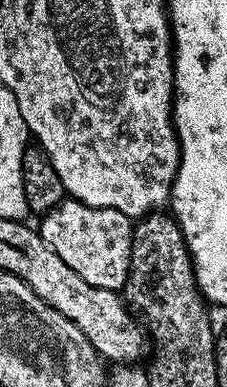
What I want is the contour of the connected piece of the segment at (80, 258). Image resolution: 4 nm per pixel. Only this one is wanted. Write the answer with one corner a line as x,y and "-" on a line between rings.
65,198
57,208
51,208
50,211
43,213
41,220
44,221
38,224
40,237
55,250
58,258
62,258
62,262
66,262
66,266
70,266
70,270
74,270
74,274
82,274
82,278
86,278
90,286
102,286
111,292
123,289
130,270
133,217
122,214
118,210
91,208
81,200

